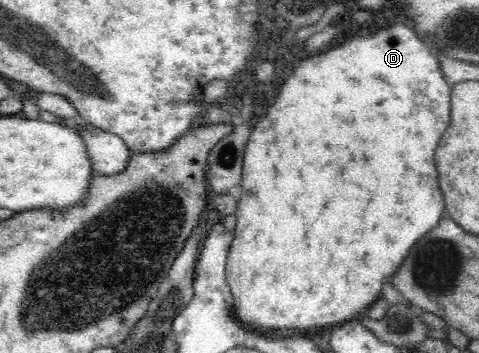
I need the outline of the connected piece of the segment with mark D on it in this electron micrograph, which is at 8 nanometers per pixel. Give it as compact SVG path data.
M396 23L389 28L382 28L376 34L369 34L368 37L356 37L356 39L350 39L348 41L340 40L336 43L344 43L342 47L336 47L324 55L318 55L318 57L312 57L312 59L306 59L294 75L290 75L282 87L282 93L278 95L274 107L270 107L270 111L260 119L260 123L256 125L256 129L252 131L250 135L250 143L247 144L246 151L244 151L243 159L243 179L241 182L241 196L237 201L237 222L235 225L235 232L233 233L233 243L230 249L230 253L227 257L227 264L225 265L225 274L227 275L227 282L229 283L233 298L234 305L233 310L237 319L241 321L244 327L249 329L255 329L255 331L261 331L261 333L282 333L282 336L292 337L292 335L301 335L302 333L318 333L326 327L330 328L330 325L334 323L345 323L354 319L356 315L364 313L372 303L376 303L382 295L382 285L384 285L384 279L390 279L402 265L402 261L406 259L408 251L412 249L412 245L422 239L426 233L430 233L440 221L442 221L442 213L444 213L444 201L442 201L442 191L438 187L438 171L436 171L436 161L434 161L434 151L440 143L440 137L444 135L446 127L450 125L450 101L452 88L448 85L445 77L442 77L443 73L441 65L437 60L437 57L432 55L432 51L426 47L426 43L416 35L414 28L408 27L401 23Z

